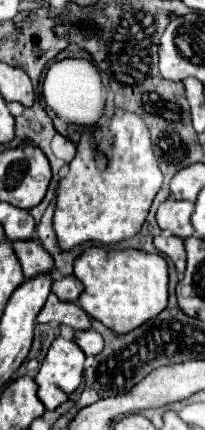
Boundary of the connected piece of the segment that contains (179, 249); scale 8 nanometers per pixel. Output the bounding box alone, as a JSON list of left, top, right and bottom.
[153,236,185,274]

